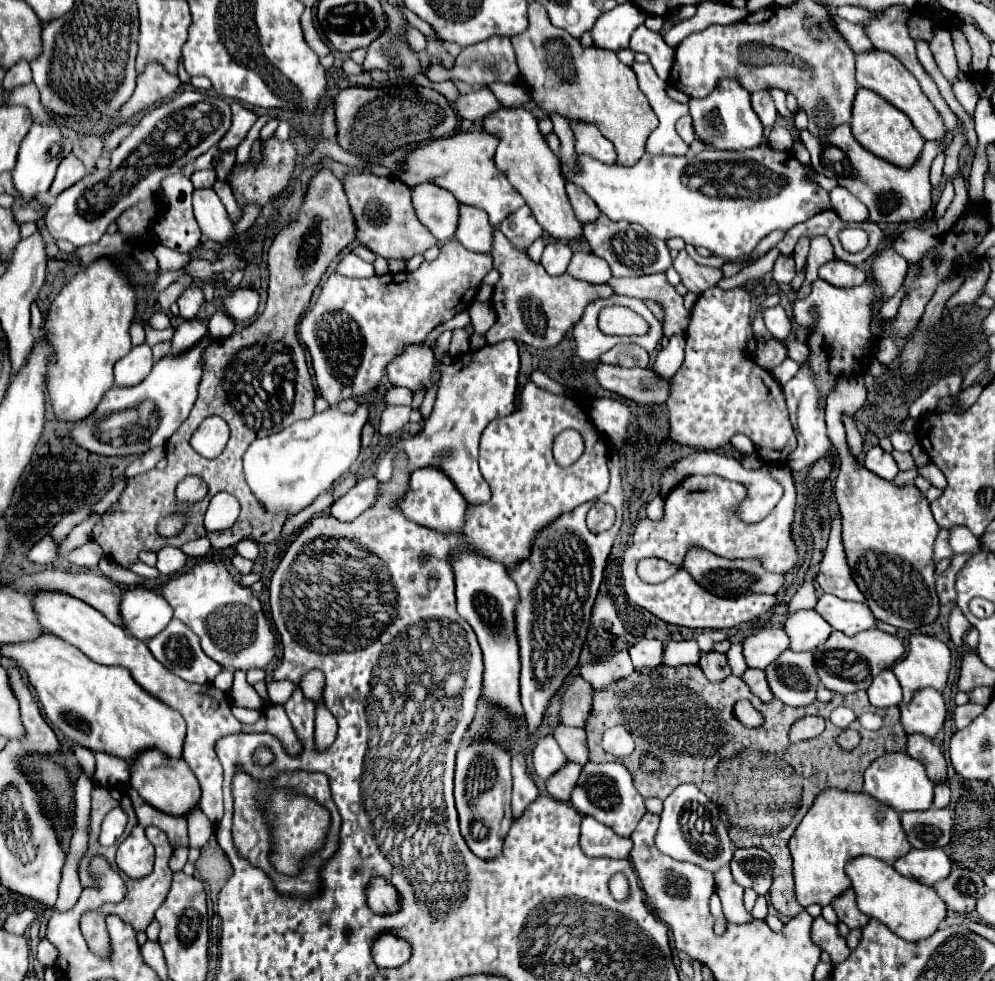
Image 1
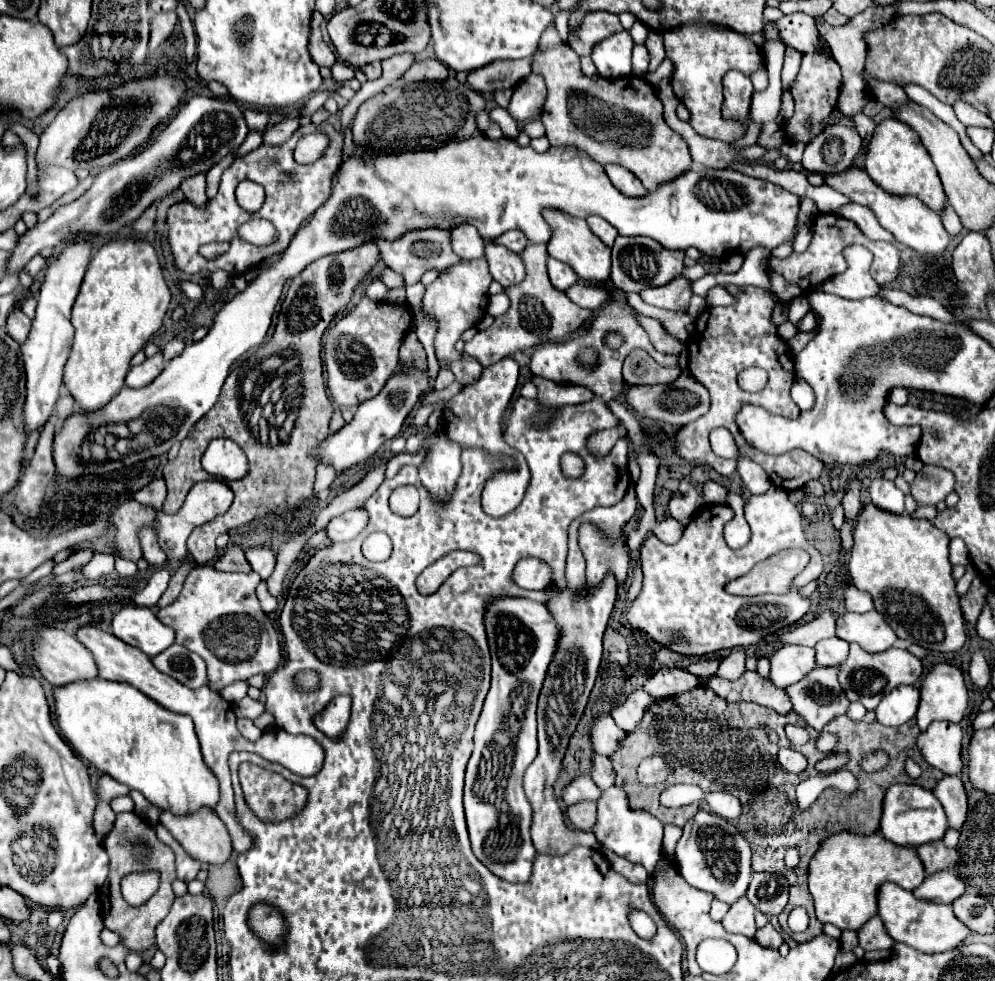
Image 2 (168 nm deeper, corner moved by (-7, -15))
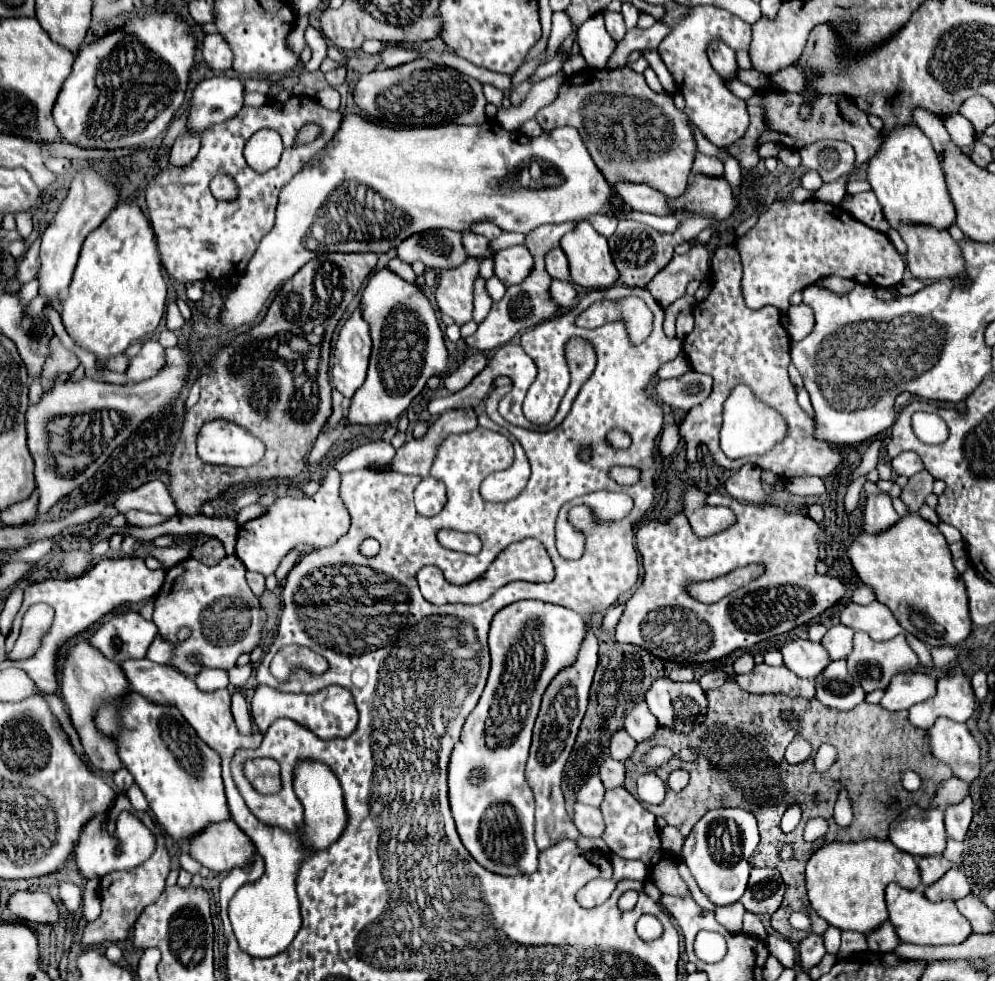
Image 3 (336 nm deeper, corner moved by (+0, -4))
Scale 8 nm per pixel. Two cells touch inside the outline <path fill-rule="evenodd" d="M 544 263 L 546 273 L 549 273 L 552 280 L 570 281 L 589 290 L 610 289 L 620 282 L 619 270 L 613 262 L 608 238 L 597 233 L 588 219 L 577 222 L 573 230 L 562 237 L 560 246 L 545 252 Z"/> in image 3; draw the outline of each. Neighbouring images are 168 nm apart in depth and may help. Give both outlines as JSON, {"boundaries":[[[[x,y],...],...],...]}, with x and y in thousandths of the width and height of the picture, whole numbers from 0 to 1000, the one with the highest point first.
{"boundaries":[[[[591,223],[580,226],[576,234],[569,238],[563,246],[564,254],[568,257],[572,265],[572,273],[575,290],[584,291],[588,295],[602,296],[613,295],[623,287],[622,275],[616,267],[616,263],[611,251],[611,243],[605,242]]],[[[564,251],[557,252],[547,259],[549,278],[555,285],[573,286],[572,265]]]]}

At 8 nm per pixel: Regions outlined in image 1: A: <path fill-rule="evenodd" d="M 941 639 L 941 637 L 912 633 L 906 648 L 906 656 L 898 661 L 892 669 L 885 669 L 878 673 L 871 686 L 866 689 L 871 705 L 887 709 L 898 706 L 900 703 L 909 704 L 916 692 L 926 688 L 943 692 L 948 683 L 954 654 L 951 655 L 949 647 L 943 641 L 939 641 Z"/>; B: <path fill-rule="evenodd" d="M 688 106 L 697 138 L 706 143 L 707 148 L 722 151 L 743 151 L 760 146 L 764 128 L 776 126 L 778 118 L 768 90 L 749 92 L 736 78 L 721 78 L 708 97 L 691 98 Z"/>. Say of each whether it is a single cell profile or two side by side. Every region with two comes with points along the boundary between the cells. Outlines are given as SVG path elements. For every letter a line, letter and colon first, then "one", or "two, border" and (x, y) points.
A: two, border (892, 669), (901, 687), (902, 702)
B: two, border (750, 92), (750, 106), (764, 127)

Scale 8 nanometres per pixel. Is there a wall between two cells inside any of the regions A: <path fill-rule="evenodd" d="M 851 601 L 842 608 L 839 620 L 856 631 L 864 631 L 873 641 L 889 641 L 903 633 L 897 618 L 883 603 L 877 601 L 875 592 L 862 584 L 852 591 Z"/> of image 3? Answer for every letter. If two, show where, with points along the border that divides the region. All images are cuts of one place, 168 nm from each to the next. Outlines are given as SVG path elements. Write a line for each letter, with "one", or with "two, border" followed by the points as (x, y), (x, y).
A: two, border (876, 600), (867, 604), (851, 601)

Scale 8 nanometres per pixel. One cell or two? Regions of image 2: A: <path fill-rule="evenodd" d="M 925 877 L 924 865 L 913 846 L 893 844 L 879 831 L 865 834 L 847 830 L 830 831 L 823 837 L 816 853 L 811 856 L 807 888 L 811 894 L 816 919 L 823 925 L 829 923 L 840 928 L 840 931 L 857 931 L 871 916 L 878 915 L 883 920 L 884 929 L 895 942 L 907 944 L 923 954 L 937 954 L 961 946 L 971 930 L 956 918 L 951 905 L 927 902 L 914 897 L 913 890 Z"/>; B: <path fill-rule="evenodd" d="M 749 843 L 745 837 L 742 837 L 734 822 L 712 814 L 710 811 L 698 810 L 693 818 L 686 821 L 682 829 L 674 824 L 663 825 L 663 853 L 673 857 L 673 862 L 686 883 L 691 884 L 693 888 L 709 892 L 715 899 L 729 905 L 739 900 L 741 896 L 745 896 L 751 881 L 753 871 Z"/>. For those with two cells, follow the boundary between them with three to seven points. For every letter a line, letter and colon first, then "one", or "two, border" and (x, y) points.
A: two, border (912, 891), (897, 885), (893, 881), (885, 881), (876, 892), (878, 914)
B: two, border (681, 829), (674, 847), (673, 856)

